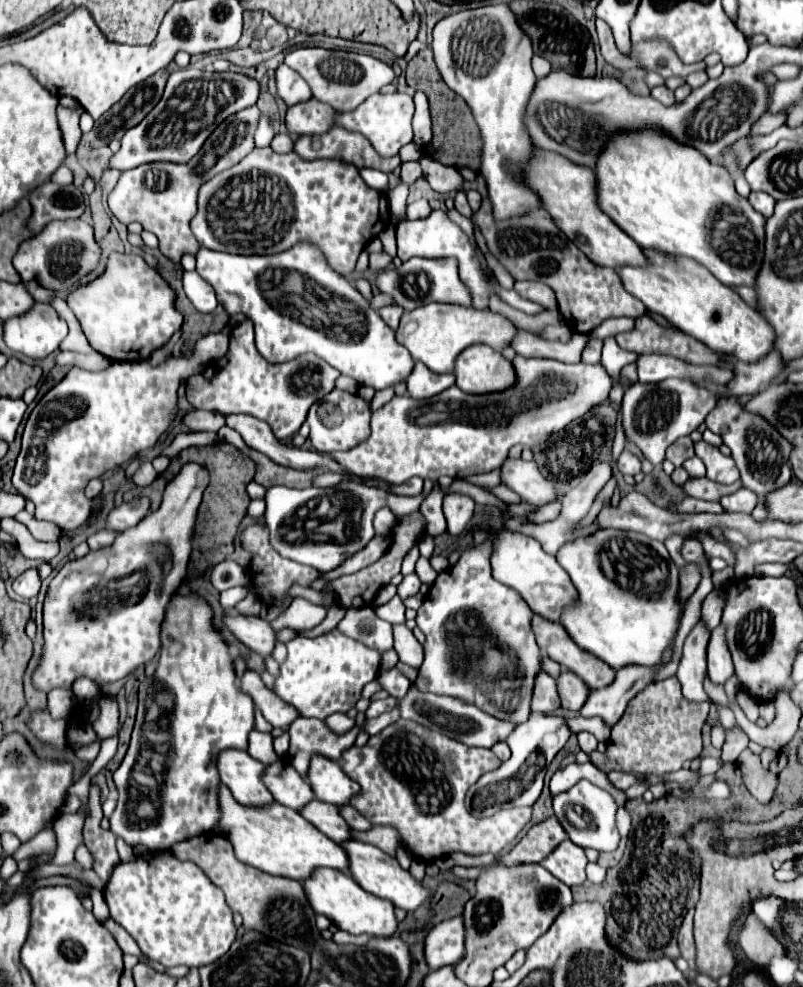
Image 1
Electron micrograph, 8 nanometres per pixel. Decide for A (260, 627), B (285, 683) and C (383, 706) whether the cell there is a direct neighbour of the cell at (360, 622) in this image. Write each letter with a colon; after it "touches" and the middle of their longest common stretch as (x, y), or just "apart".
A: apart
B: touches (359, 640)
C: apart

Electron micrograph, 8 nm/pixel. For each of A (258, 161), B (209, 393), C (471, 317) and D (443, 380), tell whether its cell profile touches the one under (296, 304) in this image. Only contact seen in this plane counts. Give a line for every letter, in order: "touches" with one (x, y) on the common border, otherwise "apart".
A: touches (283, 251)
B: touches (290, 359)
C: touches (403, 346)
D: touches (411, 371)

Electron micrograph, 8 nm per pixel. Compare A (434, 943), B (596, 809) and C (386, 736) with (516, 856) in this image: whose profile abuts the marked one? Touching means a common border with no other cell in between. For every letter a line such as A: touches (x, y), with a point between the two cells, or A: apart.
A: apart
B: touches (561, 825)
C: touches (505, 850)

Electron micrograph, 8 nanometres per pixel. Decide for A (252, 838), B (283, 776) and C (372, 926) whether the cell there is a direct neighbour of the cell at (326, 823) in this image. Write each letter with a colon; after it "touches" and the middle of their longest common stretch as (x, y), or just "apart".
A: touches (319, 830)
B: touches (307, 805)
C: apart

